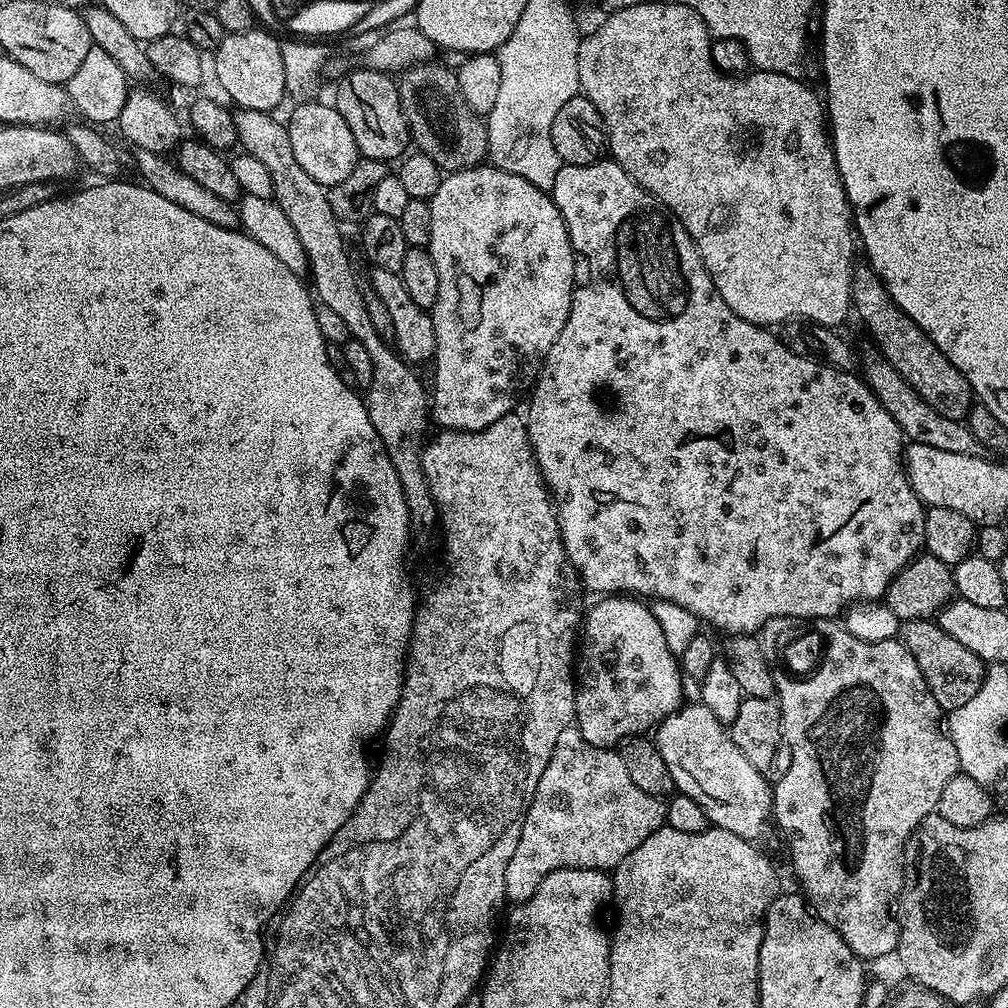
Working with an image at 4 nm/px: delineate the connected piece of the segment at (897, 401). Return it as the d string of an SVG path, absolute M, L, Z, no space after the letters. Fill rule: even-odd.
M871 350L864 356L864 372L862 379L868 388L876 395L878 402L898 422L905 441L922 446L934 446L934 450L946 450L946 454L970 454L971 456L984 456L986 449L978 438L974 438L964 420L946 418L946 414L938 414L922 397L890 366L888 359L880 355L879 351Z

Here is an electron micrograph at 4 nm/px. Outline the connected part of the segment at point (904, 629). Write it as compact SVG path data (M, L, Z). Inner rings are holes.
M935 619L905 620L899 625L899 639L914 654L914 662L918 662L918 670L922 670L922 678L926 678L926 686L930 694L934 694L934 702L938 702L941 713L953 712L958 706L966 706L984 681L985 661L974 654L974 650L966 650L962 642L957 642L942 630Z

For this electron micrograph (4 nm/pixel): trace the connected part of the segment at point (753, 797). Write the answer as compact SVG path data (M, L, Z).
M703 702L695 703L681 705L654 730L655 746L668 766L674 787L698 802L713 827L760 842L772 829L771 783L750 765L714 712Z

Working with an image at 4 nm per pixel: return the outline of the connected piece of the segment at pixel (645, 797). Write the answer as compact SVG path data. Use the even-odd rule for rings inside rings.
M575 726L562 730L562 734L558 734L558 742L552 748L550 762L546 762L546 770L542 770L542 778L538 778L538 790L528 807L518 846L514 846L514 858L510 858L506 866L504 895L512 902L529 900L540 889L546 874L563 868L614 870L622 858L626 858L626 854L642 846L650 834L665 827L665 824L665 801L646 793L630 778L619 751L599 748L586 742Z

